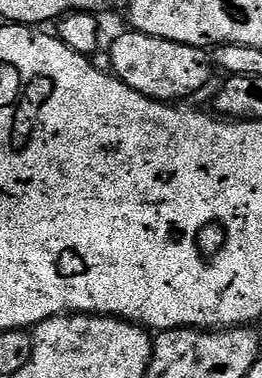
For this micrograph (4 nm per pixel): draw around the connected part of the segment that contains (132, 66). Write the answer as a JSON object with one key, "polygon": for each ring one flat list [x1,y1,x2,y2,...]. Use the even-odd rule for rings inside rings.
{"polygon":[[128,32,121,34,113,42,109,50,109,62,112,73,123,84,127,84,135,92,143,96,153,98,157,102,176,103,178,100,189,100,192,94,197,94,209,82,209,77,215,74,215,67,211,61,211,54,208,49,200,46,188,46,162,38,149,38,146,34]]}

